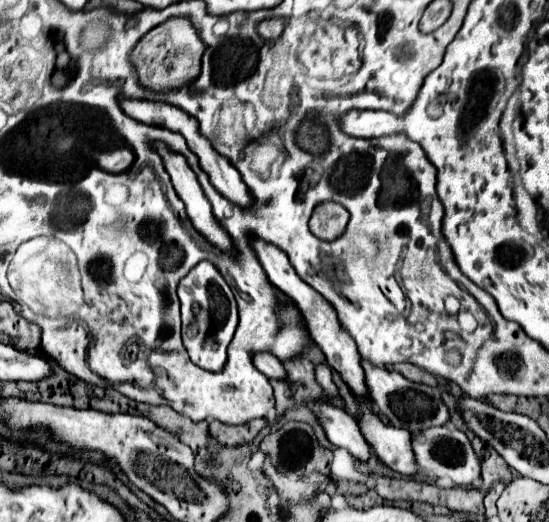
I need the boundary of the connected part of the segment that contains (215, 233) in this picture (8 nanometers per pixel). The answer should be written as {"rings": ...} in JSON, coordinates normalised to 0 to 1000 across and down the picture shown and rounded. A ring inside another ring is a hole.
{"rings":[[[295,295],[295,303],[299,303],[306,333],[313,337],[313,352],[321,360],[328,383],[339,391],[339,406],[342,406],[342,418],[350,421],[353,437],[368,452],[375,452],[375,460],[386,464],[408,487],[426,483],[426,467],[419,464],[423,456],[412,452],[412,441],[397,429],[393,414],[386,410],[386,395],[375,383],[361,345],[357,345],[357,333],[346,326],[339,307],[324,295]]]}

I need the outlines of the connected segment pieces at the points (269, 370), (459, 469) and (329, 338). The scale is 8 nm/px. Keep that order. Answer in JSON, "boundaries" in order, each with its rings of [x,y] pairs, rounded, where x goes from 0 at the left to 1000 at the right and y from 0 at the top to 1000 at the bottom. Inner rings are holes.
{"boundaries":[[[[466,674],[466,678],[459,682],[459,693],[463,693],[463,701],[466,701],[477,716],[485,716],[488,724],[517,724],[517,720],[521,720],[510,690],[506,690],[503,682],[495,682],[492,674]]],[[[791,816],[750,828],[750,866],[758,889],[791,916],[820,920],[831,931],[849,931],[874,920],[874,885],[856,854],[856,843],[845,828],[831,824],[827,816]]],[[[459,460],[459,475],[466,479],[466,490],[470,490],[488,536],[503,552],[510,552],[546,594],[546,602],[557,617],[557,628],[565,636],[565,648],[583,663],[583,670],[590,674],[590,682],[601,697],[601,705],[608,705],[623,720],[623,728],[634,736],[634,743],[641,751],[648,751],[656,759],[667,759],[667,751],[663,751],[663,713],[656,713],[656,678],[648,670],[648,655],[638,648],[638,640],[619,621],[608,586],[536,521],[536,513],[525,502],[525,490],[510,475],[503,475],[495,467],[485,467],[485,464],[474,464],[474,460]]]]}

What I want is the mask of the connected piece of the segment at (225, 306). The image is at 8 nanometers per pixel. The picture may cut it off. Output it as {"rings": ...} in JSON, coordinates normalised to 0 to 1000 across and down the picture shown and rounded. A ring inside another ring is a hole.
{"rings":[[[368,498],[328,536],[324,571],[332,582],[332,655],[346,690],[379,713],[401,713],[415,690],[415,663],[434,621],[430,575],[415,540],[386,502]]]}

